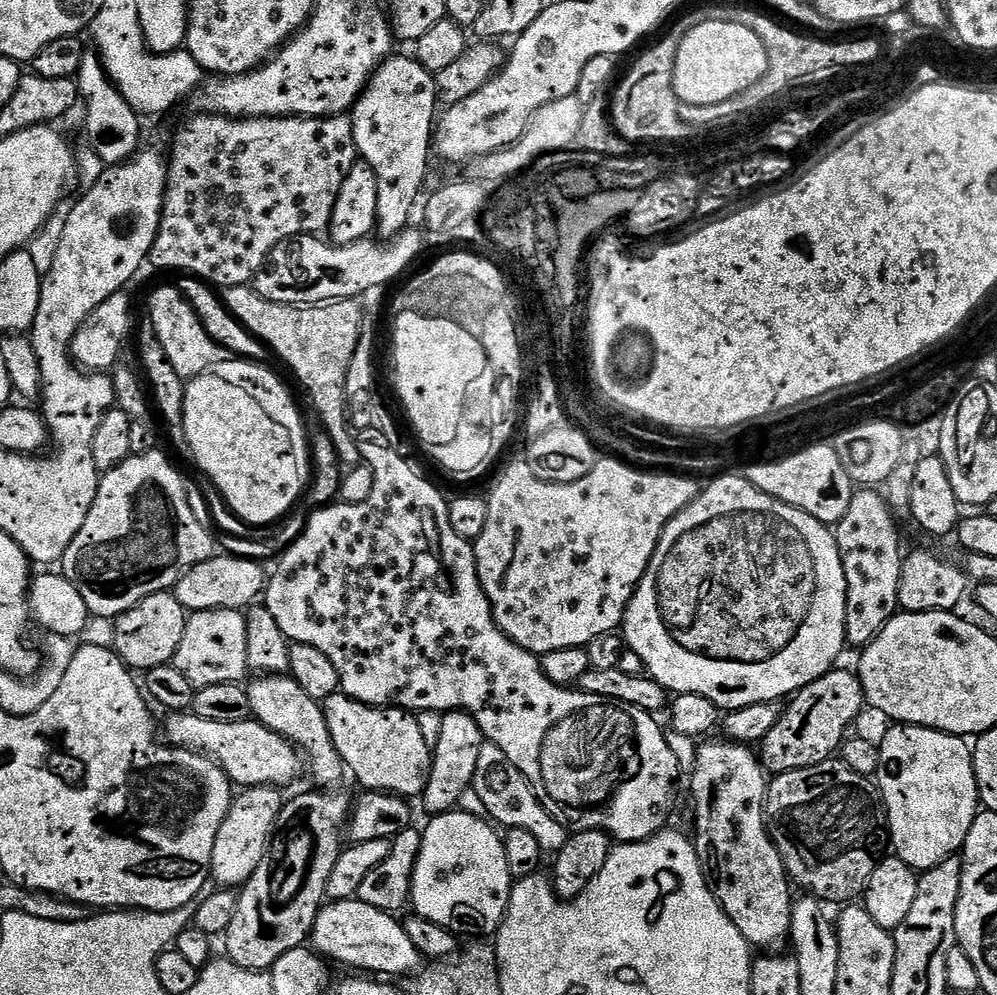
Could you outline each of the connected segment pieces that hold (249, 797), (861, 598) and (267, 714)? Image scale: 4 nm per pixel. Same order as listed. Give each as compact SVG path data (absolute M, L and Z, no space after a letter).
M257 786L243 789L233 799L232 809L218 830L218 838L214 838L211 879L220 883L217 885L228 890L239 889L254 874L254 870L258 870L276 831L276 819L286 803L285 797L280 796L283 796L281 789Z
M876 490L853 495L850 510L834 526L836 545L846 574L846 641L862 650L879 634L900 608L898 586L904 565L898 521L887 500Z
M288 674L261 675L252 685L248 684L246 689L252 707L251 715L300 749L310 761L310 776L312 772L313 778L320 783L317 785L339 785L336 783L346 776L346 765L326 726L321 701L310 698L310 694L306 694L306 690L302 690L302 686L298 686L298 682Z

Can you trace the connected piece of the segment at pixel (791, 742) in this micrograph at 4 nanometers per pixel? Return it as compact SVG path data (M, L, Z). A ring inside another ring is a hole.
M840 671L828 672L787 701L788 708L786 704L774 730L770 730L770 734L766 734L766 738L758 745L758 755L765 773L779 774L802 770L806 766L818 766L839 753L841 744L849 735L848 727L866 708L859 675L855 671Z

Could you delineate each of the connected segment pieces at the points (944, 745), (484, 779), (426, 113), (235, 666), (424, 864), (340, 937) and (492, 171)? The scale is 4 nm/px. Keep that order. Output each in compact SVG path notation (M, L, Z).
M896 724L881 739L878 744L880 750L880 765L876 771L874 780L880 789L880 798L884 801L884 811L888 813L888 835L890 837L890 848L895 859L906 862L911 868L927 870L938 866L944 860L957 855L963 849L966 838L970 834L970 826L974 826L978 813L981 811L980 791L972 765L972 748L969 741L963 736L951 736L945 732L939 732L933 728L919 728L917 724Z
M487 742L482 746L474 781L475 792L481 806L489 812L487 815L497 825L504 824L505 829L530 830L530 834L538 838L540 847L545 853L555 854L562 850L562 846L566 846L570 835L569 829L545 808L543 802L536 797L536 789L522 774L522 770L518 770L518 766L514 766L514 762L510 762L510 758L506 758L506 754L502 754L498 746Z
M393 54L380 63L350 110L356 151L380 180L374 230L383 241L392 240L411 223L432 155L438 103L435 75L415 55Z
M225 608L202 610L188 616L174 663L178 671L186 674L186 682L190 682L193 688L199 690L220 683L239 685L243 676L249 675L244 618L243 611Z
M453 810L450 812L442 812L431 817L432 821L428 825L423 825L422 828L422 850L418 856L418 862L414 868L414 878L412 879L412 895L410 897L410 904L413 908L415 915L426 918L430 922L434 922L438 926L448 928L452 932L459 934L461 937L472 936L468 938L484 938L489 934L495 933L499 929L500 924L504 921L504 915L508 909L508 903L512 897L512 886L514 877L510 866L506 862L506 850L504 849L504 841L501 833L498 831L487 819L479 820L472 812L460 812L461 810Z
M359 898L333 900L325 903L316 915L310 940L315 951L329 961L338 960L342 964L350 964L354 970L379 974L384 978L407 977L421 971L422 955L418 946L410 942L410 934L406 934L403 923L396 919L393 913L378 910L378 906L366 906L366 902Z
M567 96L540 107L538 111L532 113L522 138L509 148L481 157L475 163L477 172L475 175L481 181L491 184L490 182L498 182L506 177L509 179L519 175L535 161L537 156L569 149L580 134L584 109L583 104L575 96Z

